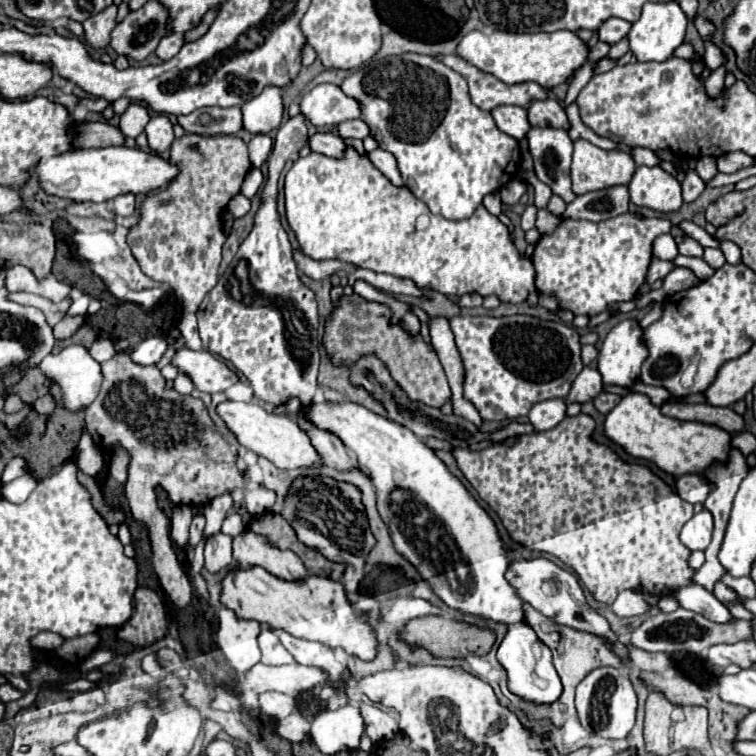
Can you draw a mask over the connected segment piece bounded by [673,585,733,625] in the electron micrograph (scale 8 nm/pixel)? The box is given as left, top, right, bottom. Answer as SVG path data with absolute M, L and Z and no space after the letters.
M687 585L683 589L677 589L673 597L679 601L683 609L701 613L709 621L715 621L721 625L733 621L733 615L729 613L729 609L713 593L707 593L707 589L703 589L701 585Z

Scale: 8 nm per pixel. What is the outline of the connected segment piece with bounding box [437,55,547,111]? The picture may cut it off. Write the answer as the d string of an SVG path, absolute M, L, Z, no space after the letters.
M437 55L447 67L461 73L469 83L471 99L483 111L491 111L497 105L517 105L527 109L533 101L547 99L547 91L539 83L523 83L523 85L503 85L495 75L483 73L475 65L467 63L459 55Z

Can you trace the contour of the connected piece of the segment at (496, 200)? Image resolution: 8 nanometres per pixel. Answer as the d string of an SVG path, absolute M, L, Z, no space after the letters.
M489 193L485 199L483 199L483 205L489 213L493 215L499 215L501 213L501 197L497 193Z

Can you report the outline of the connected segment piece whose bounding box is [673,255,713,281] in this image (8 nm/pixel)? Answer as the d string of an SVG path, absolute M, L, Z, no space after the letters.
M677 255L673 263L675 263L677 267L687 267L687 269L691 269L691 271L701 279L701 281L703 281L703 279L707 279L707 277L711 277L711 273L713 273L713 269L711 269L703 259L697 259L697 257Z

